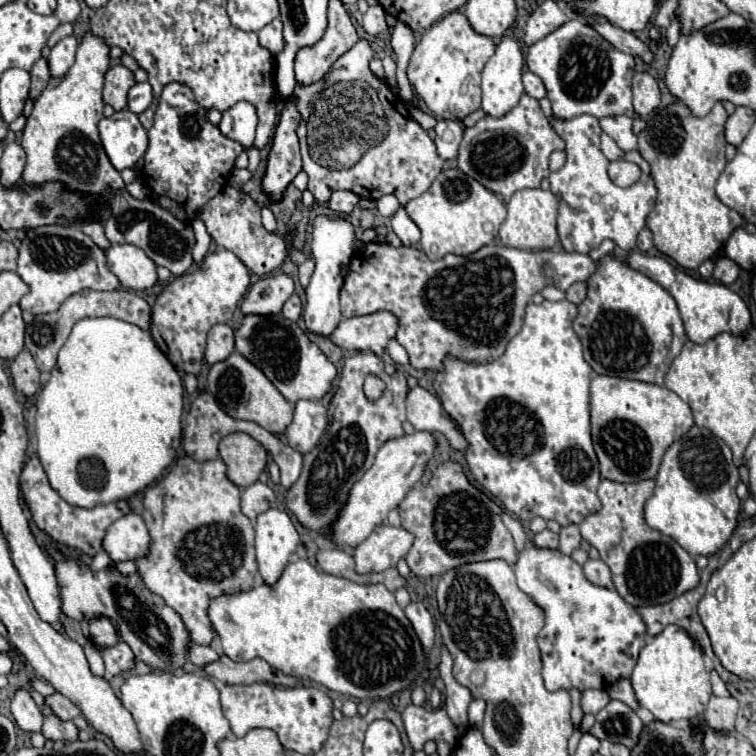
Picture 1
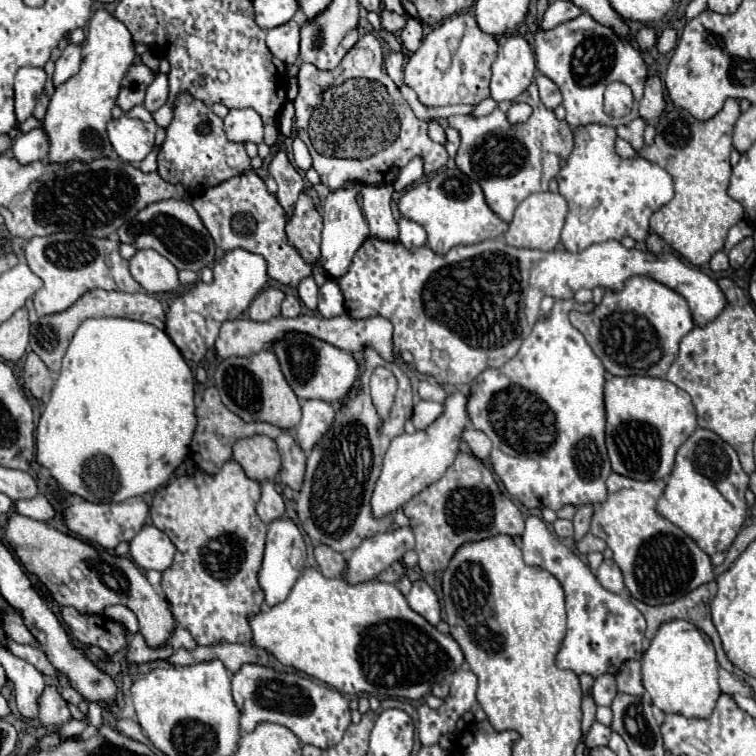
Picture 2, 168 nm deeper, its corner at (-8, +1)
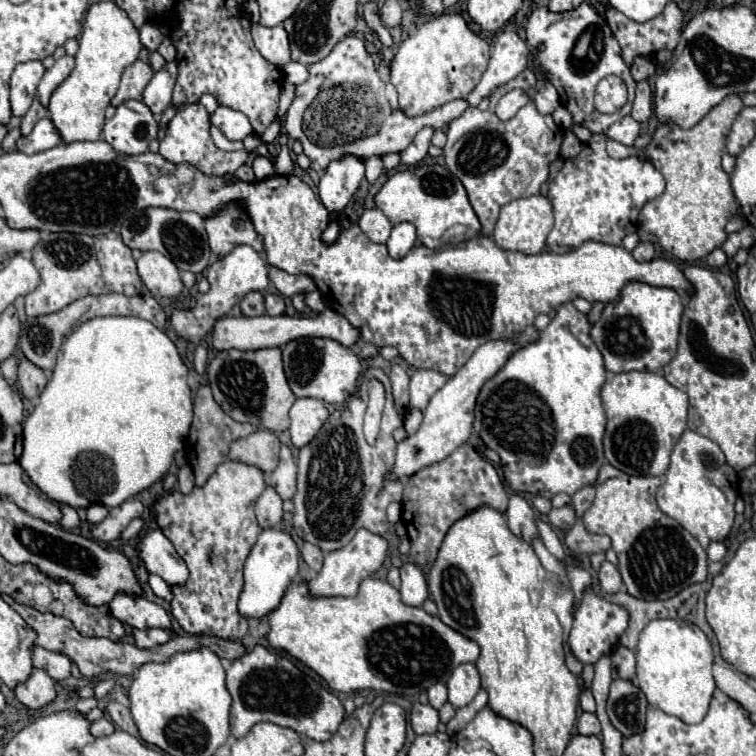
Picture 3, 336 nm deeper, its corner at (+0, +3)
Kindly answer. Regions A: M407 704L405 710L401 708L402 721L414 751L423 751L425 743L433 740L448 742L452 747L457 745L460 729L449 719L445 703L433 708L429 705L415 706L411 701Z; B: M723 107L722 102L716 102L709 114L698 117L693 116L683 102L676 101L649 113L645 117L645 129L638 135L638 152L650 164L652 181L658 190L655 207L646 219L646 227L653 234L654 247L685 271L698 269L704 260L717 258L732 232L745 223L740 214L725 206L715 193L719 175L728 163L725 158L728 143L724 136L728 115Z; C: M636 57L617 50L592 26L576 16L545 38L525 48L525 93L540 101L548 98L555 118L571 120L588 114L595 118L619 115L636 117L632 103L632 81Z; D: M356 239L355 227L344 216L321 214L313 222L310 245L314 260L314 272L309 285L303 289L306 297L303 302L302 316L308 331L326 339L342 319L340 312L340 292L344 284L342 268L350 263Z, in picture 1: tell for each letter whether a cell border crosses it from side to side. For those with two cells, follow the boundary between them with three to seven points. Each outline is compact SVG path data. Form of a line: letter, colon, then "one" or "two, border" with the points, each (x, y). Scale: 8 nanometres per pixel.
A: one
B: one
C: two, border (525, 69), (527, 68), (532, 71), (540, 79), (545, 88), (546, 96)
D: one

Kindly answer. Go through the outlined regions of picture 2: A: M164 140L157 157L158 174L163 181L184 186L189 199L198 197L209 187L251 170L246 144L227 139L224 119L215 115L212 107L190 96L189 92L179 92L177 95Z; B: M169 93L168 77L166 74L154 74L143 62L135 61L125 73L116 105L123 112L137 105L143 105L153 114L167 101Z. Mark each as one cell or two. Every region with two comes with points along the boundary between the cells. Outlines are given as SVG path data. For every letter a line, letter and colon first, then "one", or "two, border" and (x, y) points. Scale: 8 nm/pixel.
A: one
B: two, border (156, 74), (146, 88), (142, 104)

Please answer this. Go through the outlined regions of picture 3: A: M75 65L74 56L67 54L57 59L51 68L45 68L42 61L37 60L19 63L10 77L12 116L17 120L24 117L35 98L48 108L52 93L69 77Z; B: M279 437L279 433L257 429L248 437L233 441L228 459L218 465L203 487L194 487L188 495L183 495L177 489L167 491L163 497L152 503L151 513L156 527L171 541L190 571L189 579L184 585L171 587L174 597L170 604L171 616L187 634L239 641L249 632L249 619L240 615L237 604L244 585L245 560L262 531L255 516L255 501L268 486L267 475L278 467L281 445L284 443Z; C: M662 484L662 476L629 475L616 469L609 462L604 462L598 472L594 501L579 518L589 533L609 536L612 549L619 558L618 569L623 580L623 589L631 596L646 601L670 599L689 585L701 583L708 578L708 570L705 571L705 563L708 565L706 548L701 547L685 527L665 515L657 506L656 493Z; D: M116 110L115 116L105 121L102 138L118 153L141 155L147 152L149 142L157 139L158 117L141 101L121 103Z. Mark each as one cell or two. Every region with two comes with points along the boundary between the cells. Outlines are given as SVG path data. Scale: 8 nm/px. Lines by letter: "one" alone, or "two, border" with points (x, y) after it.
A: two, border (46, 68), (36, 86), (36, 97)
B: two, border (228, 459), (240, 460), (247, 464), (258, 466), (267, 474)
C: one
D: one

